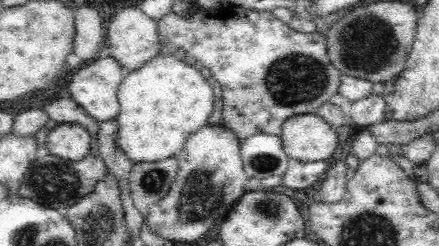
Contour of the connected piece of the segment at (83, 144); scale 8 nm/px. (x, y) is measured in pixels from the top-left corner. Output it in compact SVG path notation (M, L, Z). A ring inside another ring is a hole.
M59 124L51 130L45 143L45 152L77 162L89 156L95 138L79 124Z

